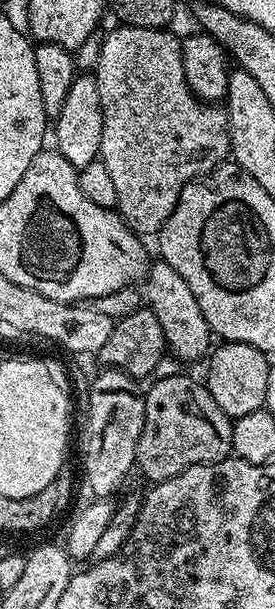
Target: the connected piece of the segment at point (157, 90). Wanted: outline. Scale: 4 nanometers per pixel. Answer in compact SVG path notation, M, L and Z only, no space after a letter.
M123 24L117 28L103 36L96 68L104 115L100 159L116 186L116 209L122 220L139 235L154 235L172 215L183 187L223 164L230 151L230 128L226 126L225 112L217 104L203 103L191 93L184 79L182 43L177 36L174 38L166 29Z

